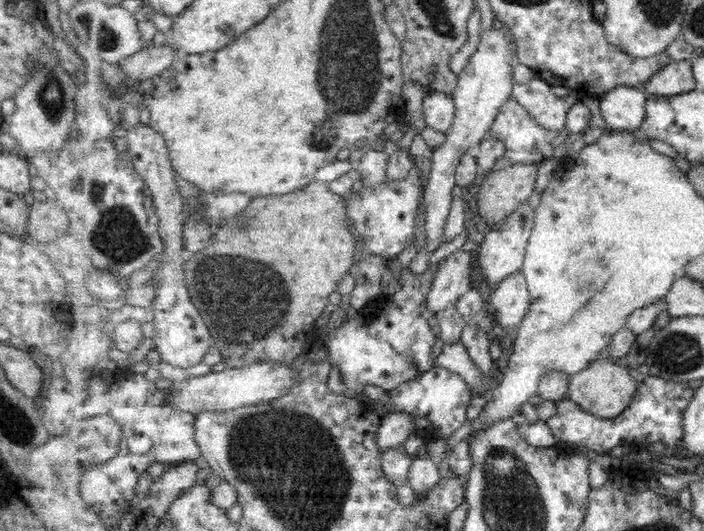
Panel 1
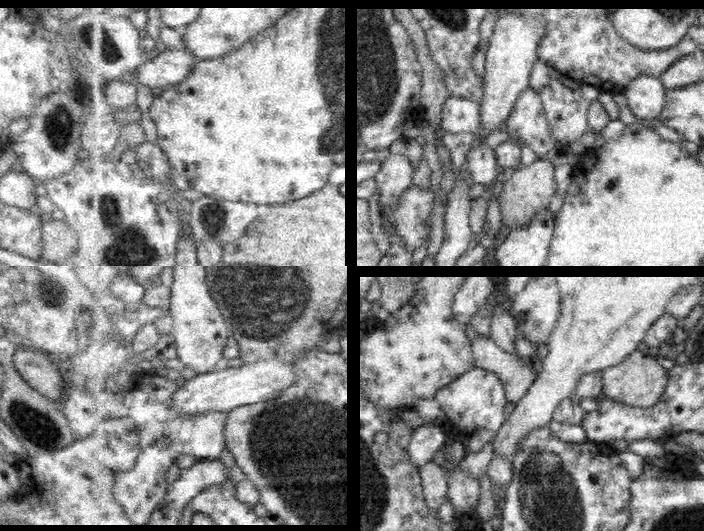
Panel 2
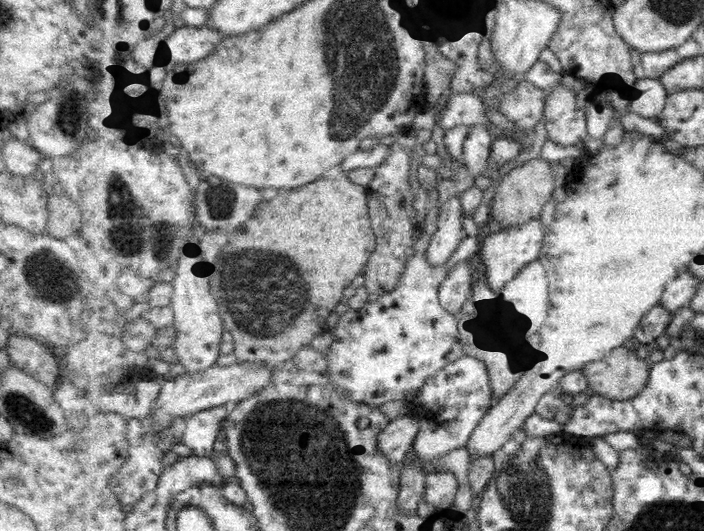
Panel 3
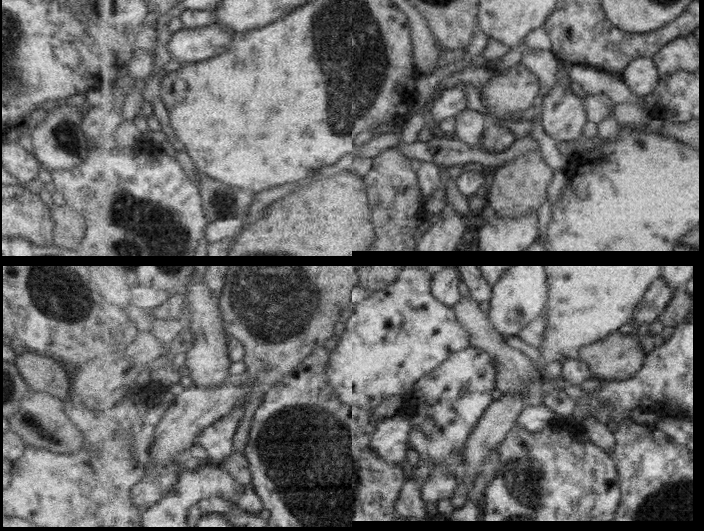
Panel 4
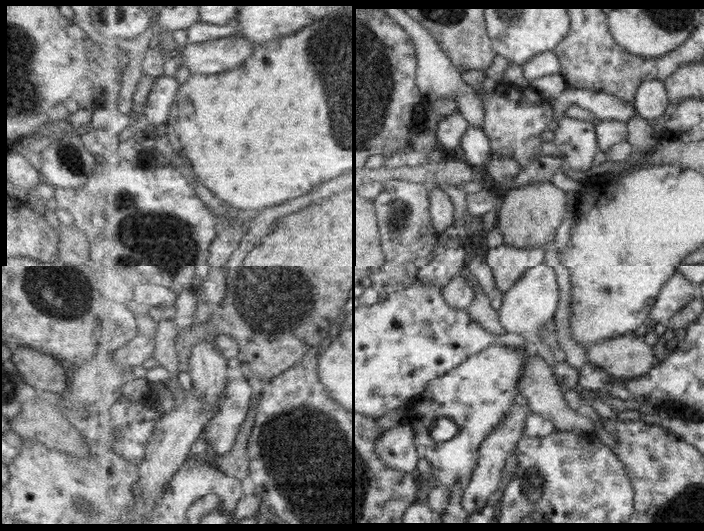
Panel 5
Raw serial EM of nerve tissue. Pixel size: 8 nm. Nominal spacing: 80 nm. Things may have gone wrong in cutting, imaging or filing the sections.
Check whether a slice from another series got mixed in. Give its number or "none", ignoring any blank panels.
none

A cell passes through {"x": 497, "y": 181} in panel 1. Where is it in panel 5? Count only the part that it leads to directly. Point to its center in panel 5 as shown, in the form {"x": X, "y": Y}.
{"x": 529, "y": 217}

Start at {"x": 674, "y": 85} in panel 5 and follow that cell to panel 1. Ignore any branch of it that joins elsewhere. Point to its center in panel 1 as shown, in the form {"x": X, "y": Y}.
{"x": 678, "y": 78}

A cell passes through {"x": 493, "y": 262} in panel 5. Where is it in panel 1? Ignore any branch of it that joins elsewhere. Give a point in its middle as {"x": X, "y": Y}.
{"x": 503, "y": 252}

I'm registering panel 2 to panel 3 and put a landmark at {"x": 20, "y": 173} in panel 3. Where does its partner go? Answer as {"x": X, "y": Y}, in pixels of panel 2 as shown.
{"x": 13, "y": 201}

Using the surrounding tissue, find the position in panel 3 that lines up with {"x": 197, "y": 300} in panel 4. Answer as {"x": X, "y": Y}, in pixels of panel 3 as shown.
{"x": 188, "y": 291}

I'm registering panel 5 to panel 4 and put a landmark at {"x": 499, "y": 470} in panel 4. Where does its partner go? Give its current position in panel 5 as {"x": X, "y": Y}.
{"x": 512, "y": 471}

